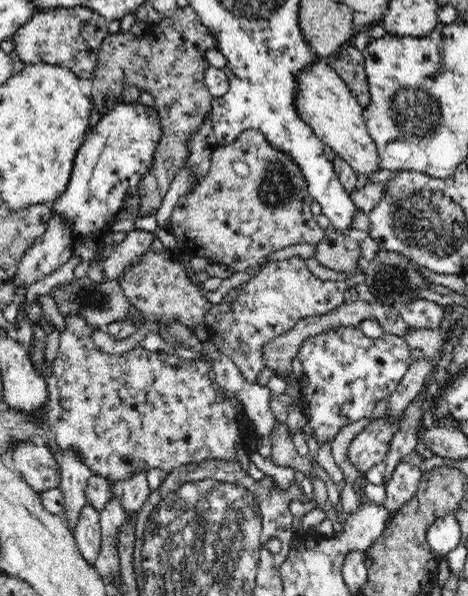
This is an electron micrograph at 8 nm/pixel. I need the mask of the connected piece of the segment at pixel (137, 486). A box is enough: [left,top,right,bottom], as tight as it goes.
[116,474,151,550]

